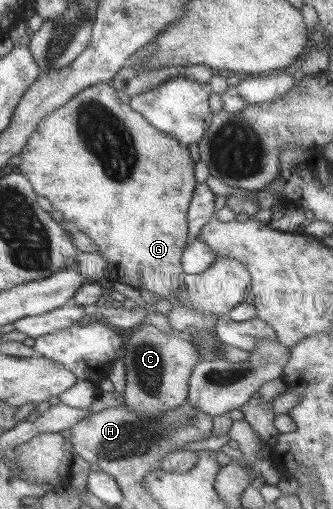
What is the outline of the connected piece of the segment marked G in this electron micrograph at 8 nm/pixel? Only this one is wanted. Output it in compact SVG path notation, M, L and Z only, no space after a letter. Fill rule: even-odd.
M107 82L98 83L93 87L83 89L70 99L66 105L59 107L50 115L43 117L36 128L36 132L28 138L24 150L19 155L22 158L22 163L19 165L20 171L31 181L37 195L43 195L48 198L54 210L62 211L64 220L74 223L76 227L80 228L82 233L85 233L97 243L96 252L108 259L108 265L112 265L110 269L106 268L105 279L110 279L110 273L114 271L114 273L118 273L116 275L118 282L129 285L139 291L143 289L152 291L152 293L160 296L159 302L163 299L170 301L173 308L166 316L169 319L172 329L177 332L192 332L194 334L198 332L215 332L215 323L217 317L220 315L197 311L197 309L187 307L185 303L181 303L177 299L177 293L182 289L186 290L186 284L180 278L180 274L184 272L181 264L181 255L186 247L186 239L188 239L187 211L197 184L196 177L194 176L195 162L190 156L191 153L188 147L181 145L174 137L164 135L162 131L157 131L153 125L148 123L146 118L143 118L142 115L134 111L128 104L121 102L118 99L118 94L116 94L116 89L112 88L110 83Z

